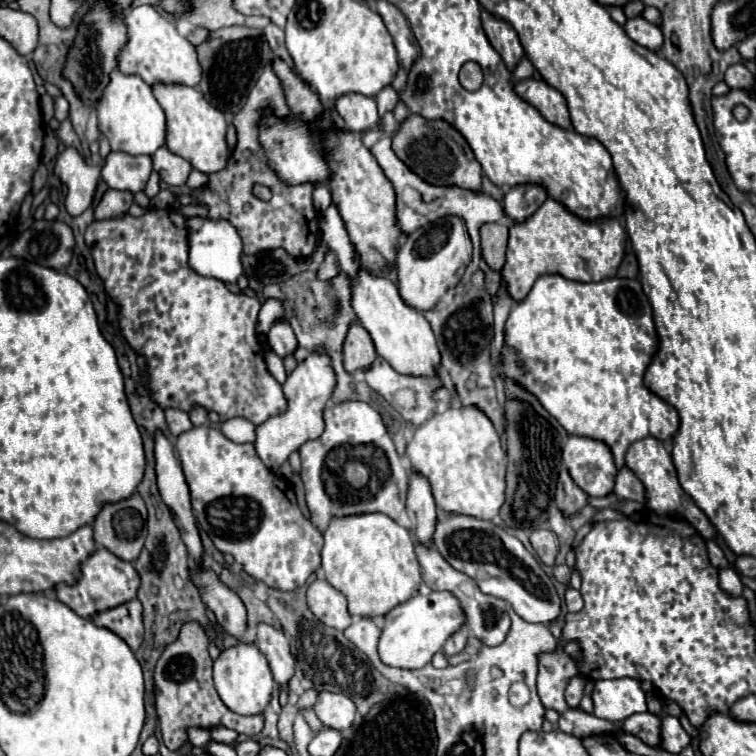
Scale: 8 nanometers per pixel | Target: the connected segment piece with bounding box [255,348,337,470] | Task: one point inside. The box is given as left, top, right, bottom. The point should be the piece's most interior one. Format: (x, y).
(309, 387)

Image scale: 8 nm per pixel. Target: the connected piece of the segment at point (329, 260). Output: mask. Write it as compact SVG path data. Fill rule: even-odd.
M327 250L325 252L325 258L317 266L317 272L315 274L317 274L317 280L321 280L321 282L331 282L339 274L339 266L335 262L335 252L333 250Z

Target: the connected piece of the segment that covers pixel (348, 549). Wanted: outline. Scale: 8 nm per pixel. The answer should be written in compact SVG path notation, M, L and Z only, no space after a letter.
M373 512L341 518L335 516L323 532L323 538L321 568L325 580L347 598L351 614L367 618L387 614L393 606L417 594L421 584L421 566L415 554L415 544L409 530L399 526L387 514Z

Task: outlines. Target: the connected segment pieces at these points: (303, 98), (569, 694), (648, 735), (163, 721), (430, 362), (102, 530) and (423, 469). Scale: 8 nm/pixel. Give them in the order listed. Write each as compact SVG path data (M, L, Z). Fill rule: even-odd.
M279 58L273 60L273 70L277 70L277 76L285 86L285 98L289 106L293 106L293 110L301 110L305 118L315 118L321 112L321 102L317 94L309 86L305 86L301 78L295 72L291 72L291 68Z
M581 675L573 677L565 690L565 699L570 708L578 708L582 700L586 680Z
M633 714L623 722L623 730L651 748L661 748L661 718L657 714Z
M191 622L185 624L181 628L179 638L165 646L165 650L161 652L161 658L157 660L155 666L155 708L157 708L157 718L159 718L159 726L163 732L163 742L169 750L177 750L179 746L187 744L187 734L185 730L189 726L199 726L199 728L213 728L213 726L227 726L233 728L241 734L253 736L259 734L263 728L263 716L241 716L231 712L219 698L215 684L213 684L213 676L211 676L211 668L213 662L209 658L207 652L207 636L205 632L199 628L199 624Z
M361 268L357 282L351 284L351 290L353 290L353 310L359 316L363 328L371 334L379 356L383 356L399 374L429 376L429 378L437 376L437 368L441 366L441 352L437 350L437 340L431 330L431 324L427 322L427 318L421 312L417 312L415 308L411 308L409 304L403 302L397 286L387 276L373 276Z
M135 492L129 500L109 504L99 512L99 516L93 522L95 544L107 548L111 554L115 554L121 560L133 562L133 560L137 560L137 556L143 548L143 542L145 542L145 534L147 534L145 522L147 522L147 508L145 508L143 498Z
M461 406L435 414L415 430L415 436L407 444L405 456L411 462L411 470L429 480L437 508L443 514L465 514L479 520L493 520L499 514L499 508L505 500L505 458L501 450L501 438L481 410L473 410L473 406Z

